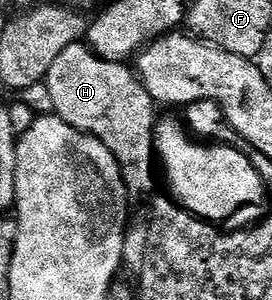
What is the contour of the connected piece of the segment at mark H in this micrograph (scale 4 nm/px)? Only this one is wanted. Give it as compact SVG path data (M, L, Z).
M76 42L52 62L52 70L48 70L44 81L44 89L50 95L53 115L58 116L77 132L94 136L110 151L117 161L118 170L122 175L122 187L127 193L150 192L154 188L154 172L156 176L156 153L154 150L154 129L156 127L156 105L148 94L146 87L133 71L126 69L122 62L108 62L94 53L89 46Z

